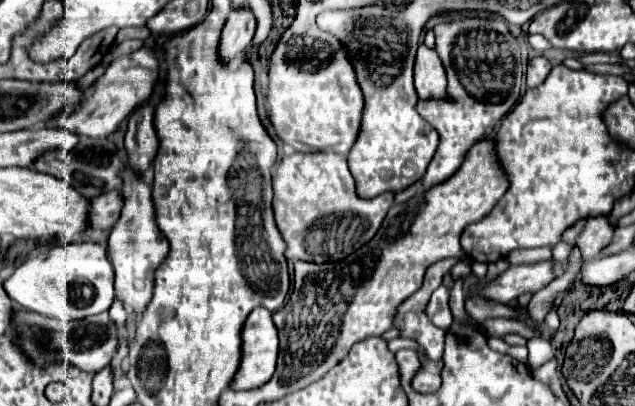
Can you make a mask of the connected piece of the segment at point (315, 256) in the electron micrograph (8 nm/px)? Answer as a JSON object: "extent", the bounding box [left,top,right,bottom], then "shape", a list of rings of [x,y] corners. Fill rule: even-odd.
{"extent":[272,152,394,264],"shape":[[[296,152],[284,156],[272,176],[272,188],[274,220],[286,240],[286,258],[318,264],[342,260],[368,244],[384,222],[388,208],[394,204],[394,192],[384,192],[376,198],[360,198],[356,194],[354,176],[346,166],[346,156],[334,152]],[[344,216],[348,216],[348,220],[350,216],[354,216],[354,220],[362,218],[362,224],[344,224]]]}

